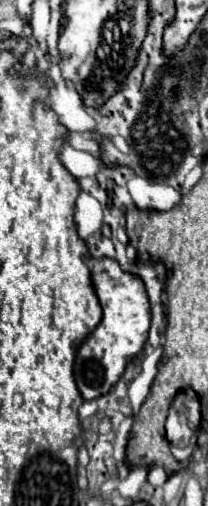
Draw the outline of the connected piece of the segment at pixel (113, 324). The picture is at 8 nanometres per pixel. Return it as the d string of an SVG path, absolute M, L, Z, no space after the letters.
M97 260L91 270L91 282L103 308L103 318L101 324L91 332L91 336L81 344L75 358L75 380L85 400L95 400L107 394L117 384L127 364L143 350L151 322L149 298L143 282L137 276L123 272L115 260Z

